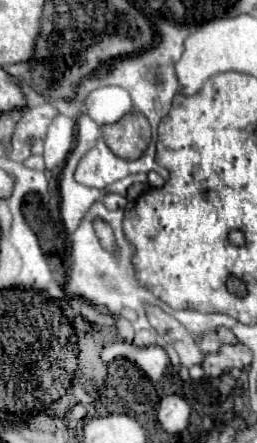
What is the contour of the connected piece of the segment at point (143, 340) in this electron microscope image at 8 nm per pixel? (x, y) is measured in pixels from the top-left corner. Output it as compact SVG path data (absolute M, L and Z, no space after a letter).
M139 330L135 332L135 346L153 346L155 344L155 332L153 330Z

